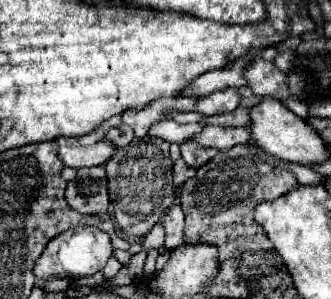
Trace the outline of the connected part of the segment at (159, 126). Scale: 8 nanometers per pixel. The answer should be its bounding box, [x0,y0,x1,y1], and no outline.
[148,119,206,144]

